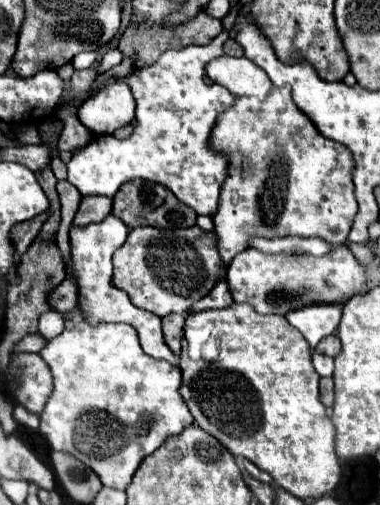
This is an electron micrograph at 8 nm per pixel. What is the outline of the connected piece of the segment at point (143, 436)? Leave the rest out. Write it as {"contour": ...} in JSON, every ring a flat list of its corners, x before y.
{"contour":[[80,321,50,339,40,355,54,375,54,391,40,415,40,433,54,451,66,451,90,467,106,487,126,489,144,457,152,455,168,437,182,433,194,423,180,395,180,369,146,355,136,329,126,323,90,325]]}

